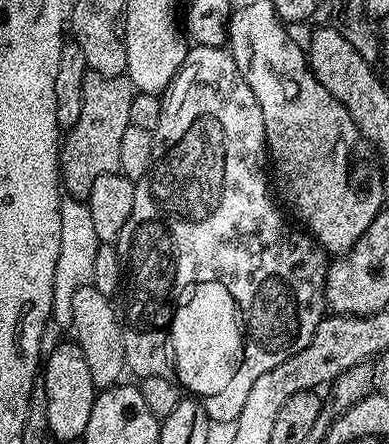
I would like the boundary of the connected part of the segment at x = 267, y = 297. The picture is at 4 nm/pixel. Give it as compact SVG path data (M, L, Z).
M193 45L193 46L190 46L190 49L189 49L189 52L188 52L188 53L187 53L187 57L186 57L186 58L185 58L185 60L184 60L184 61L183 61L183 65L182 65L182 66L181 66L181 68L180 68L180 69L179 69L179 73L178 73L178 74L177 74L177 75L176 75L176 77L175 77L175 78L174 78L174 79L173 79L173 84L171 84L171 86L170 86L170 87L169 87L169 89L168 89L168 91L166 91L166 92L164 92L164 95L163 95L163 98L162 98L162 100L161 100L161 112L160 112L160 113L159 113L159 125L158 125L158 126L157 126L157 128L156 128L156 129L154 129L154 131L152 131L152 133L153 133L153 164L152 164L152 165L151 165L151 169L150 169L150 170L149 170L149 171L148 171L148 173L147 173L147 174L145 174L145 176L143 176L143 178L142 178L142 179L138 179L138 180L136 180L136 183L135 183L135 205L134 205L134 206L133 206L133 208L132 208L132 209L131 209L131 217L127 217L127 225L123 225L123 233L119 233L119 237L118 237L118 238L117 238L117 241L116 241L116 246L117 246L117 247L118 247L118 248L119 248L119 250L120 250L120 252L121 252L121 270L122 270L122 272L123 272L123 283L124 283L124 287L123 287L123 291L124 291L124 295L125 295L125 294L126 294L126 295L125 295L125 299L126 299L126 303L125 303L125 311L124 311L124 307L123 307L123 326L122 326L122 329L121 329L121 336L122 336L122 337L123 337L123 345L124 345L124 346L125 346L125 365L126 365L126 368L128 368L128 370L129 370L129 371L130 371L130 372L132 372L132 371L134 371L134 373L135 373L135 374L137 374L137 377L155 377L155 376L156 376L156 375L158 375L158 376L159 376L159 377L167 377L167 378L168 378L168 379L170 379L170 380L171 380L171 381L175 381L175 382L176 382L176 383L177 383L177 385L178 385L178 387L180 387L180 388L181 388L181 390L182 390L182 392L184 392L184 394L185 394L185 395L186 395L186 396L189 396L189 397L192 397L192 398L194 398L194 399L196 399L196 400L197 400L197 402L198 402L198 403L200 403L200 404L201 404L201 406L202 406L202 407L204 407L204 408L205 408L205 411L206 411L206 413L208 413L208 415L209 415L209 418L210 418L210 420L212 420L212 421L233 421L233 420L234 420L234 419L237 419L237 418L238 418L238 417L239 417L239 409L243 409L243 401L247 401L247 392L248 392L248 391L250 391L250 390L251 390L251 385L255 385L255 380L256 380L256 379L257 379L257 378L259 378L259 376L261 376L261 375L262 375L262 373L267 373L267 369L275 369L275 365L283 365L283 361L287 361L287 357L291 357L291 356L292 356L292 355L294 355L294 354L295 354L295 353L299 353L299 349L303 349L303 348L304 348L304 347L305 347L305 346L307 346L307 345L308 345L308 344L309 344L309 342L310 342L310 341L311 341L311 337L312 337L312 336L313 336L313 334L314 334L314 333L315 333L315 329L316 329L316 328L317 328L317 326L319 326L319 324L320 324L320 323L321 323L321 321L322 321L322 318L323 318L323 316L324 316L324 315L325 315L325 314L326 314L326 311L327 311L327 308L326 308L326 306L325 306L325 272L326 272L326 270L327 270L327 252L326 252L326 250L325 250L325 248L324 248L324 247L322 247L322 246L321 246L321 244L320 244L320 243L318 243L318 242L317 242L317 240L316 240L316 239L314 239L314 238L313 238L313 236L312 236L312 235L310 235L310 234L308 234L308 233L306 233L306 232L305 232L305 231L304 231L304 230L301 230L301 231L302 231L302 232L301 232L301 231L296 231L296 229L295 229L295 228L293 228L293 227L292 227L292 225L291 225L291 224L289 224L289 223L288 223L288 221L287 221L287 220L285 220L285 219L284 219L284 217L283 217L283 216L281 216L281 211L280 211L280 209L279 209L279 208L277 208L277 207L276 207L276 205L275 205L275 204L273 204L273 199L272 199L272 197L271 197L271 196L269 196L269 179L268 179L268 177L267 177L267 176L265 176L265 167L266 167L266 171L267 171L267 164L268 164L268 163L269 163L269 162L270 162L270 158L269 158L269 147L268 147L268 145L266 145L266 144L265 144L265 126L264 126L264 125L263 125L263 109L259 109L259 101L255 101L255 93L251 93L251 85L247 85L247 81L246 81L246 80L245 80L245 78L244 78L244 77L243 77L243 73L239 73L239 65L235 65L235 57L234 57L234 56L233 56L233 55L232 55L232 53L231 53L231 52L229 52L229 50L228 50L228 49L226 49L226 48L225 48L225 47L198 47L198 46L196 46L196 45Z

